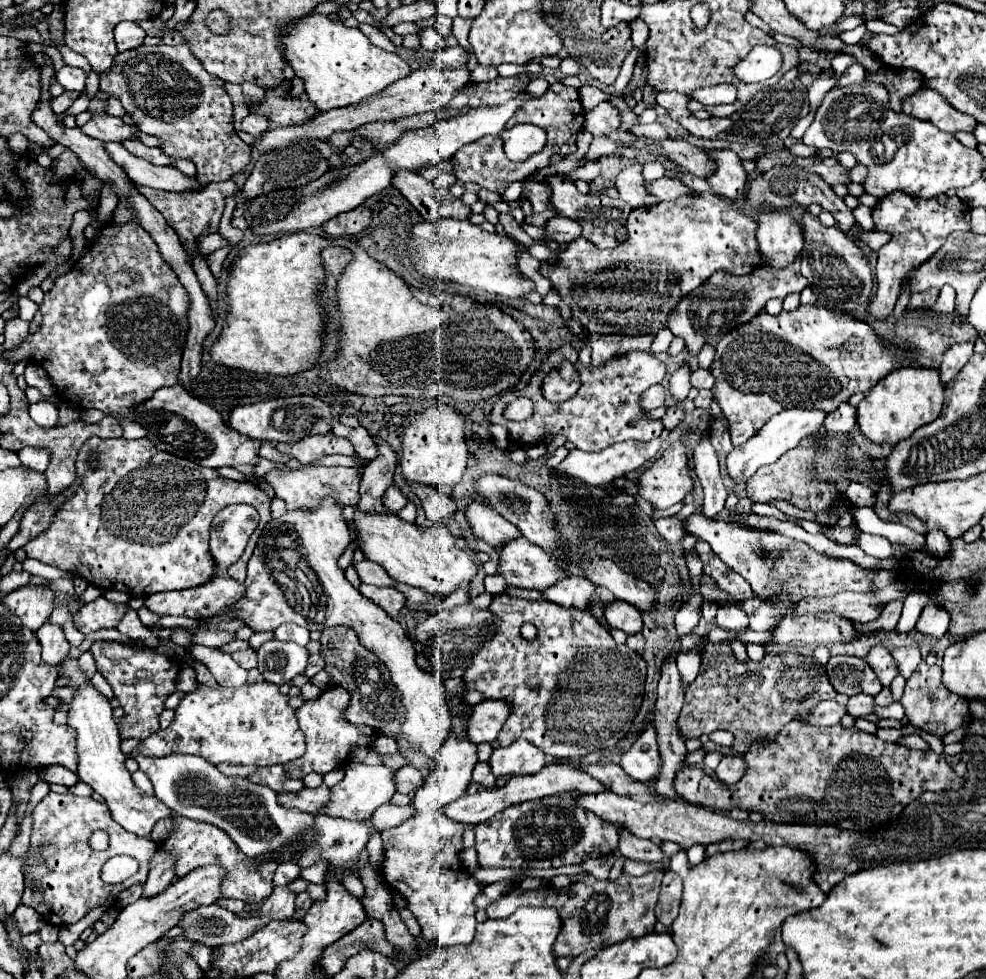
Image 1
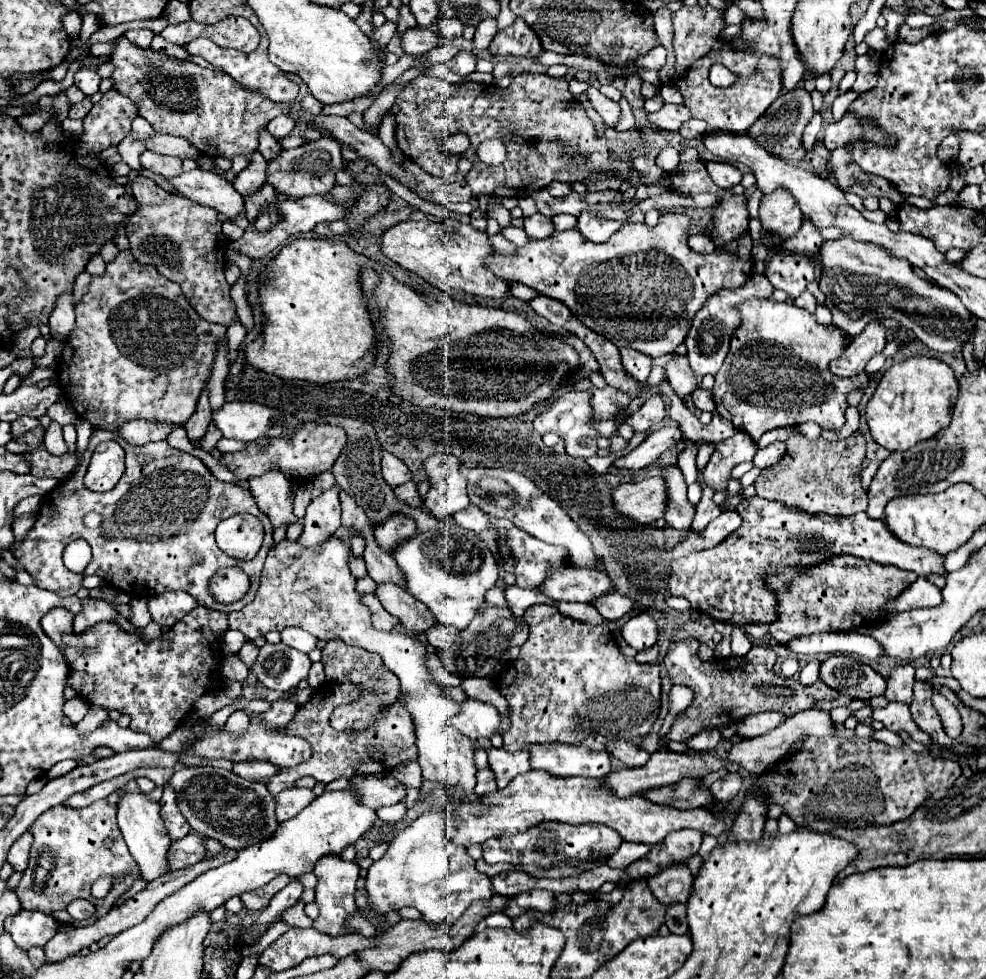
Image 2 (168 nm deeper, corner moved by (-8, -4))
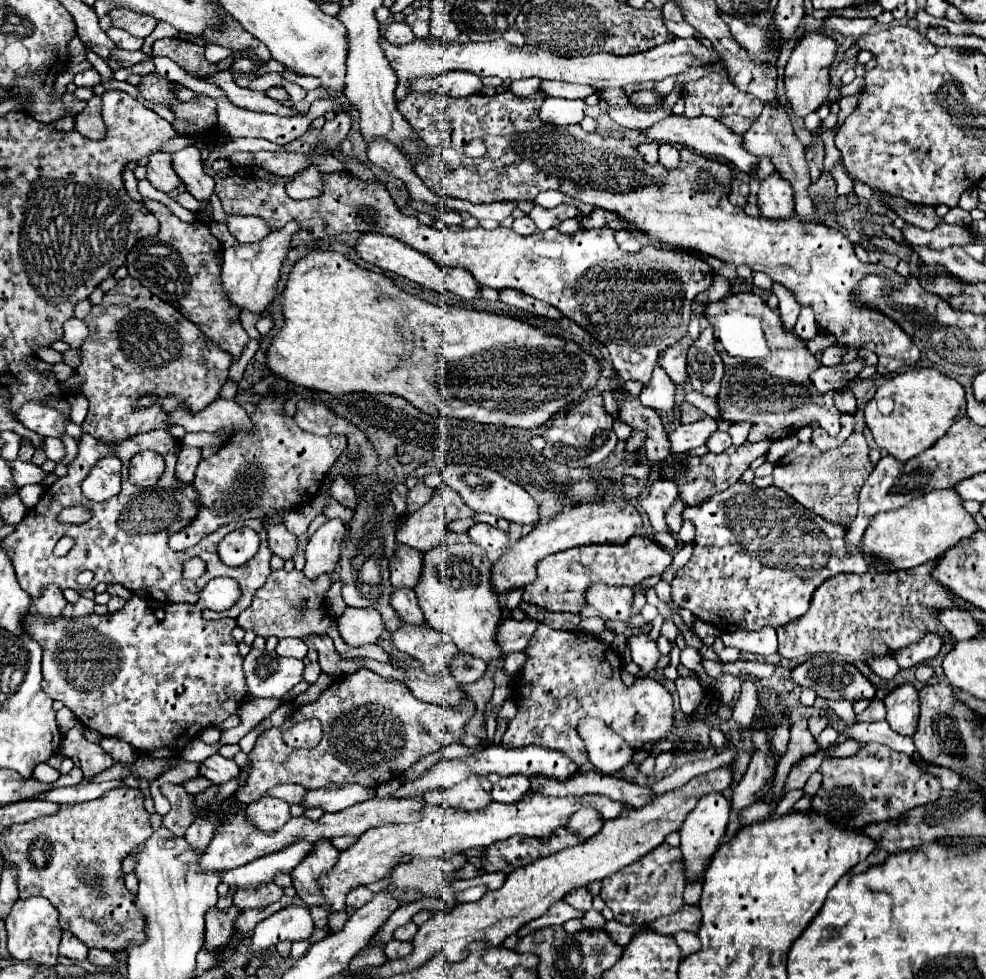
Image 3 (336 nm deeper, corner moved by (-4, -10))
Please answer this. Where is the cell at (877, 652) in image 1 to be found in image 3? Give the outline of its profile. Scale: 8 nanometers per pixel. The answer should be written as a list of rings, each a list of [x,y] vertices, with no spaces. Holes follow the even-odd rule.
[[[904,683],[898,685],[896,689],[892,689],[886,697],[886,721],[890,723],[890,727],[896,733],[902,735],[912,735],[912,731],[916,731],[916,719],[918,719],[918,691],[912,683]]]

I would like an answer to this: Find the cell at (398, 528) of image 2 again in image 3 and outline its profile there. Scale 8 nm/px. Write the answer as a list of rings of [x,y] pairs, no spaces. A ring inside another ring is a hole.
[[[398,543],[396,553],[390,557],[390,581],[400,583],[400,587],[416,587],[416,579],[420,579],[420,559],[422,553]]]

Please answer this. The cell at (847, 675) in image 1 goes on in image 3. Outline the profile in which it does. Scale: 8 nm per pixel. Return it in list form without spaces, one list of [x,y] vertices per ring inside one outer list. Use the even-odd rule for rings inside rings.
[[[816,655],[800,663],[792,675],[798,685],[810,687],[822,699],[832,701],[860,701],[874,699],[876,687],[852,665],[852,663],[830,663]]]

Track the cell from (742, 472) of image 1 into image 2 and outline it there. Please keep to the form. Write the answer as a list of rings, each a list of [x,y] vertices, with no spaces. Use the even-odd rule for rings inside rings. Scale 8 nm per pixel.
[[[774,441],[774,443],[770,443],[768,447],[764,447],[764,449],[760,449],[760,451],[756,453],[756,457],[754,457],[754,465],[760,467],[760,469],[766,469],[766,467],[774,465],[774,463],[780,461],[780,457],[784,455],[784,449],[786,449],[786,445],[784,445],[782,441]]]

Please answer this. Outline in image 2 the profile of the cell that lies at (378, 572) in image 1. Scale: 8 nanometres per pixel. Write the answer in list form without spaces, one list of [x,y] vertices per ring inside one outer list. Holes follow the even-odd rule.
[[[380,583],[376,589],[376,597],[386,607],[388,613],[400,619],[400,625],[404,627],[404,631],[412,633],[414,637],[426,633],[438,623],[424,603],[414,599],[408,591],[400,589],[398,585]]]

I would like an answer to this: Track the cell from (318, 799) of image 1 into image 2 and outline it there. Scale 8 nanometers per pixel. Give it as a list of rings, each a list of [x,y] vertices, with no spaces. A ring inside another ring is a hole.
[[[286,789],[282,793],[276,793],[276,819],[286,821],[296,817],[304,807],[308,807],[314,801],[314,793],[310,789]]]

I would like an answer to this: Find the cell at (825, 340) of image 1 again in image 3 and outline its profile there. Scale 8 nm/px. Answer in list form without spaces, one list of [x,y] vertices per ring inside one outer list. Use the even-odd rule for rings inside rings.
[[[734,293],[730,297],[724,297],[716,303],[708,303],[704,309],[704,315],[714,327],[716,337],[716,351],[720,351],[724,361],[724,377],[722,377],[722,389],[718,393],[718,407],[720,417],[738,423],[738,421],[750,421],[752,429],[748,433],[748,441],[756,443],[762,439],[782,439],[792,437],[796,429],[802,429],[804,425],[818,423],[828,435],[840,433],[840,411],[834,407],[834,395],[826,393],[820,395],[814,391],[814,385],[810,381],[810,373],[820,367],[814,353],[808,351],[808,345],[804,339],[800,339],[794,331],[784,329],[784,323],[780,319],[778,309],[770,309],[766,301],[756,293]]]

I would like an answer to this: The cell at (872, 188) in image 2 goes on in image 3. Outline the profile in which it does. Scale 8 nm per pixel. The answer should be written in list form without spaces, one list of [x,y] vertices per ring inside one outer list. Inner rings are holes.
[[[888,195],[886,199],[882,199],[882,205],[890,207],[894,213],[898,213],[904,221],[912,223],[912,225],[918,225],[918,227],[924,227],[924,229],[932,229],[936,227],[936,221],[940,219],[934,211],[934,207],[924,207],[924,205],[914,205],[914,203],[908,203],[906,199],[902,197],[892,197]]]

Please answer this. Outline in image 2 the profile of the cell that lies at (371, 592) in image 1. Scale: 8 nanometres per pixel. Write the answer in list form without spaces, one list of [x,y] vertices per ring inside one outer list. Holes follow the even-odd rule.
[[[364,595],[362,601],[364,601],[364,605],[368,607],[368,611],[370,611],[370,615],[372,615],[372,627],[374,627],[374,629],[390,631],[390,629],[394,629],[394,627],[398,625],[398,619],[396,619],[394,615],[390,615],[390,613],[382,607],[382,603],[378,601],[376,595]]]

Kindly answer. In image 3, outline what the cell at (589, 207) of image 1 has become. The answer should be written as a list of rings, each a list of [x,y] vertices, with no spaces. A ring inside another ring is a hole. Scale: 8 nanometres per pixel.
[[[595,208],[590,214],[582,217],[582,227],[587,230],[601,228],[616,219],[618,217],[614,213],[602,208]]]

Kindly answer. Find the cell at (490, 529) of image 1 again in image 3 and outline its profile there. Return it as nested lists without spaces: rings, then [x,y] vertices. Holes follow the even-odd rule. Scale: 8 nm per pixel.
[[[632,535],[622,545],[582,545],[556,555],[548,555],[536,563],[536,581],[524,587],[524,601],[538,605],[546,611],[568,611],[580,613],[584,603],[584,591],[594,583],[602,581],[608,585],[628,585],[634,587],[642,579],[652,575],[664,575],[672,565],[672,553],[658,547],[654,539]]]

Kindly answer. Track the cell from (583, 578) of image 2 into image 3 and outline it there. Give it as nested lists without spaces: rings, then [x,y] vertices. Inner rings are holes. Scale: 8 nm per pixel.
[[[592,583],[584,595],[586,603],[598,609],[604,619],[616,619],[626,621],[632,611],[632,597],[634,591],[630,587],[618,587],[618,585],[604,585],[604,583]]]

